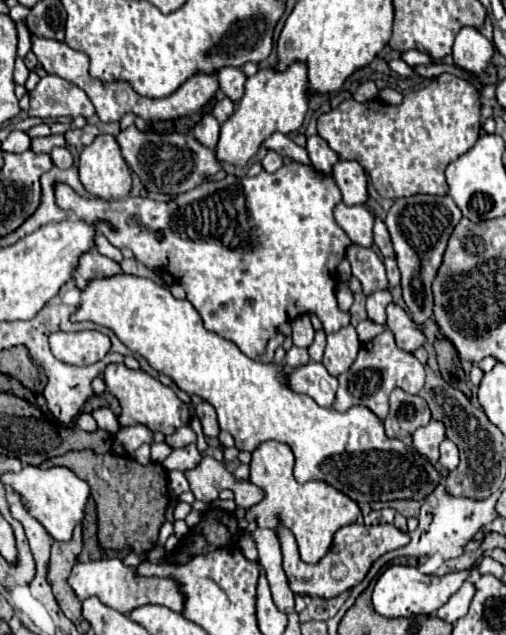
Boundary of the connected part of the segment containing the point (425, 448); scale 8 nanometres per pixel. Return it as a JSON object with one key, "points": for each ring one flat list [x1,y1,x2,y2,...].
{"points":[[432,420,430,424,418,428,414,434,414,448,424,456,428,458,432,464,438,462,438,446,440,442,446,438,446,428,440,420]]}

